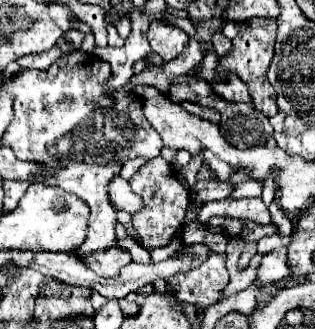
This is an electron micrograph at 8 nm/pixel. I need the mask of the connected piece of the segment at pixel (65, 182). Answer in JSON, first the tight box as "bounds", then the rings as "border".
{"bounds":[38,161,122,259],"border":[[[110,161],[106,165],[98,165],[98,163],[72,163],[72,167],[64,167],[64,171],[48,171],[48,167],[44,167],[44,175],[40,175],[40,179],[38,179],[38,181],[48,183],[48,185],[64,187],[64,191],[78,195],[92,209],[86,241],[74,251],[80,259],[84,259],[84,257],[88,257],[88,255],[92,255],[96,251],[116,247],[114,227],[116,227],[116,221],[118,221],[118,211],[110,203],[108,185],[110,185],[110,181],[114,177],[120,175],[120,171],[122,171],[122,161]]]}

